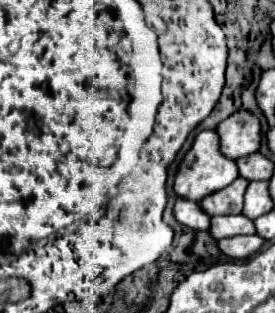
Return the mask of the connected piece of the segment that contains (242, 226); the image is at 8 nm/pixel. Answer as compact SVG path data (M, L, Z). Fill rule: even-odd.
M242 214L236 216L214 216L210 220L210 236L214 240L222 240L222 238L230 238L230 236L238 236L238 234L254 234L254 222L248 220Z

